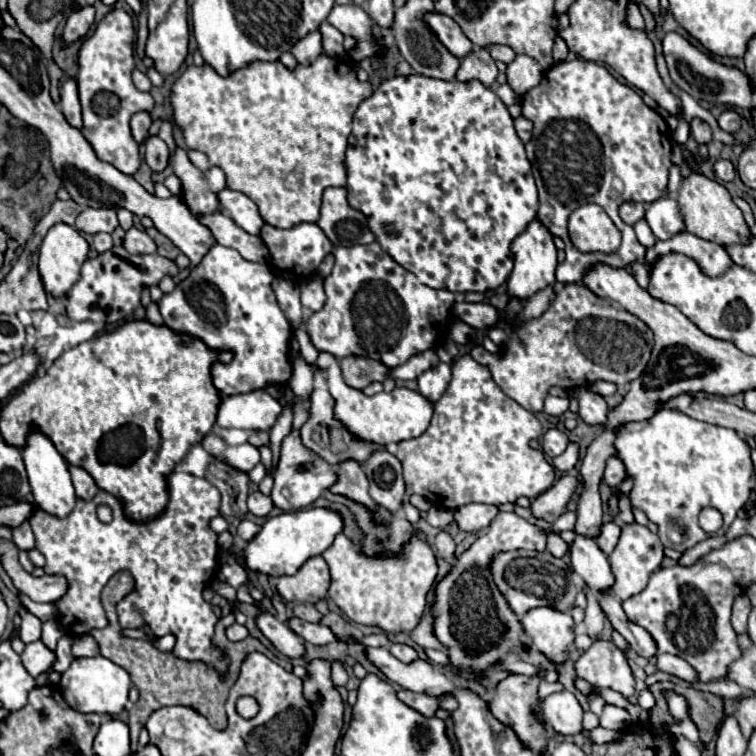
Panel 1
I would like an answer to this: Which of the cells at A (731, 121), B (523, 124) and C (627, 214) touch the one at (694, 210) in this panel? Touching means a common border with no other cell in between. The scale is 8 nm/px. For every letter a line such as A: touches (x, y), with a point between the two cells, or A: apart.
A: apart
B: apart
C: apart

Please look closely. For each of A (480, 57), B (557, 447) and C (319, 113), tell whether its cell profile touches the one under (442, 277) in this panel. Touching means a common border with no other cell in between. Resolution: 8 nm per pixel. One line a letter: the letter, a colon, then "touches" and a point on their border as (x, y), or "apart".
A: touches (474, 79)
B: apart
C: touches (349, 134)

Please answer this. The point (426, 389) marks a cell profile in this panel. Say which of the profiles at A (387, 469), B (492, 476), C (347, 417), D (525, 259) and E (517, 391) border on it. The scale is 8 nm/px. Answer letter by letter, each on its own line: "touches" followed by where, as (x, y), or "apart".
A: apart
B: touches (447, 386)
C: touches (424, 397)
D: apart
E: apart

